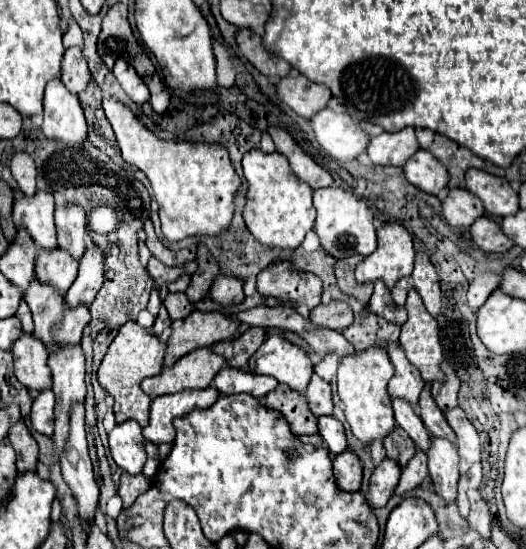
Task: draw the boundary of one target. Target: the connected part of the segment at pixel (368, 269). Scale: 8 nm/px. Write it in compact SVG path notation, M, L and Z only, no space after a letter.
M385 223L377 229L379 247L355 267L359 283L383 279L387 287L393 287L401 277L413 271L413 237L399 223Z

